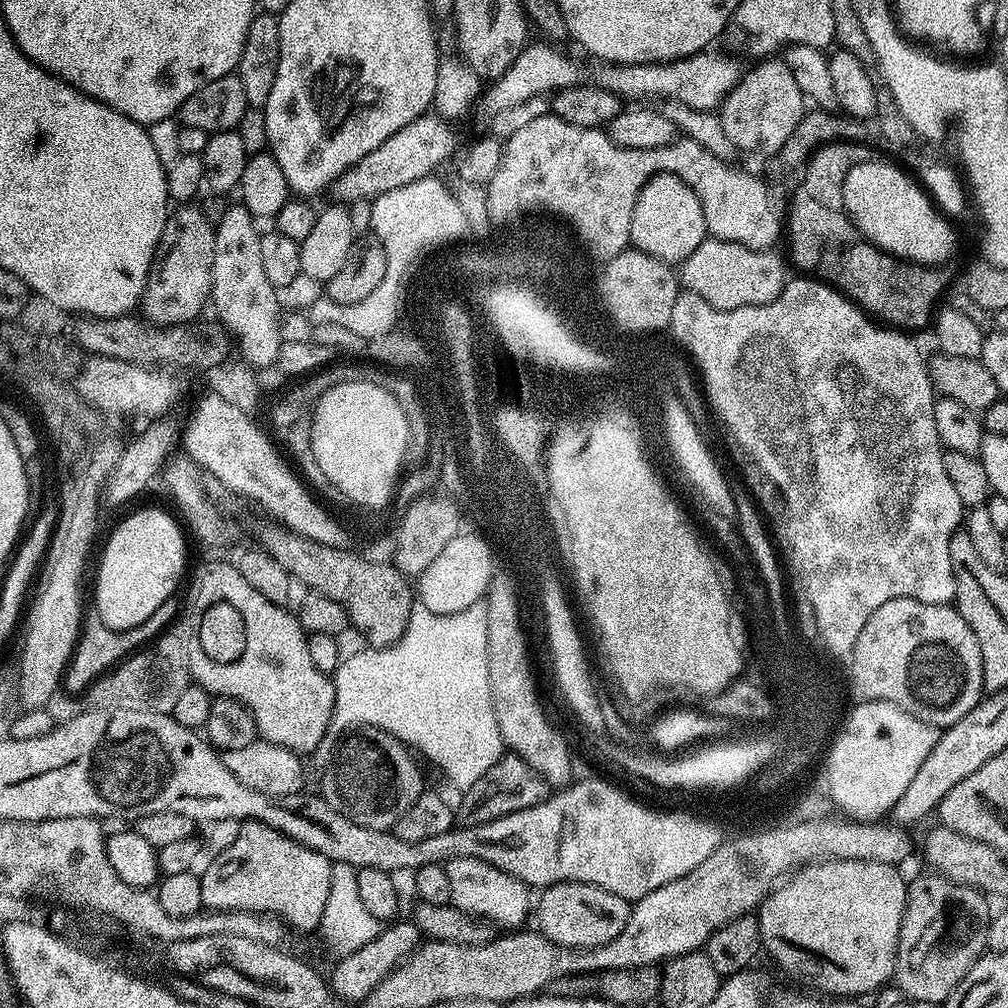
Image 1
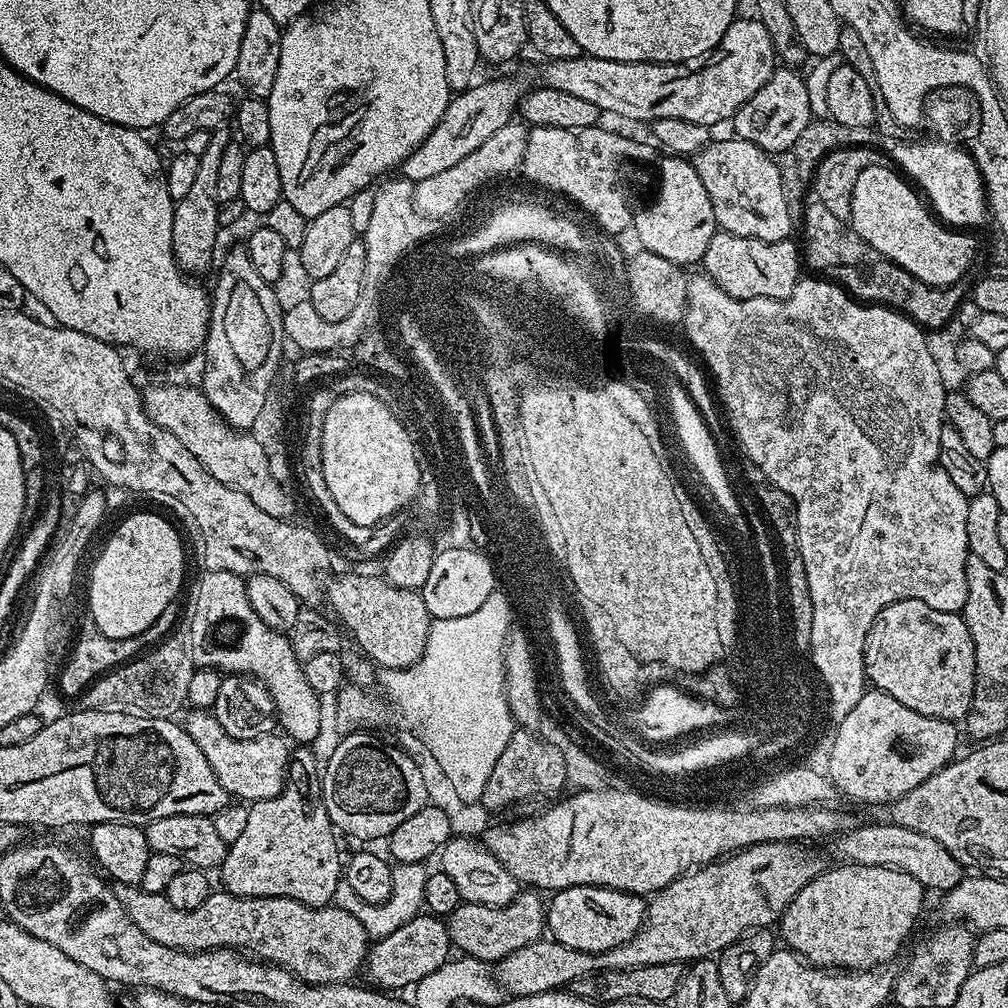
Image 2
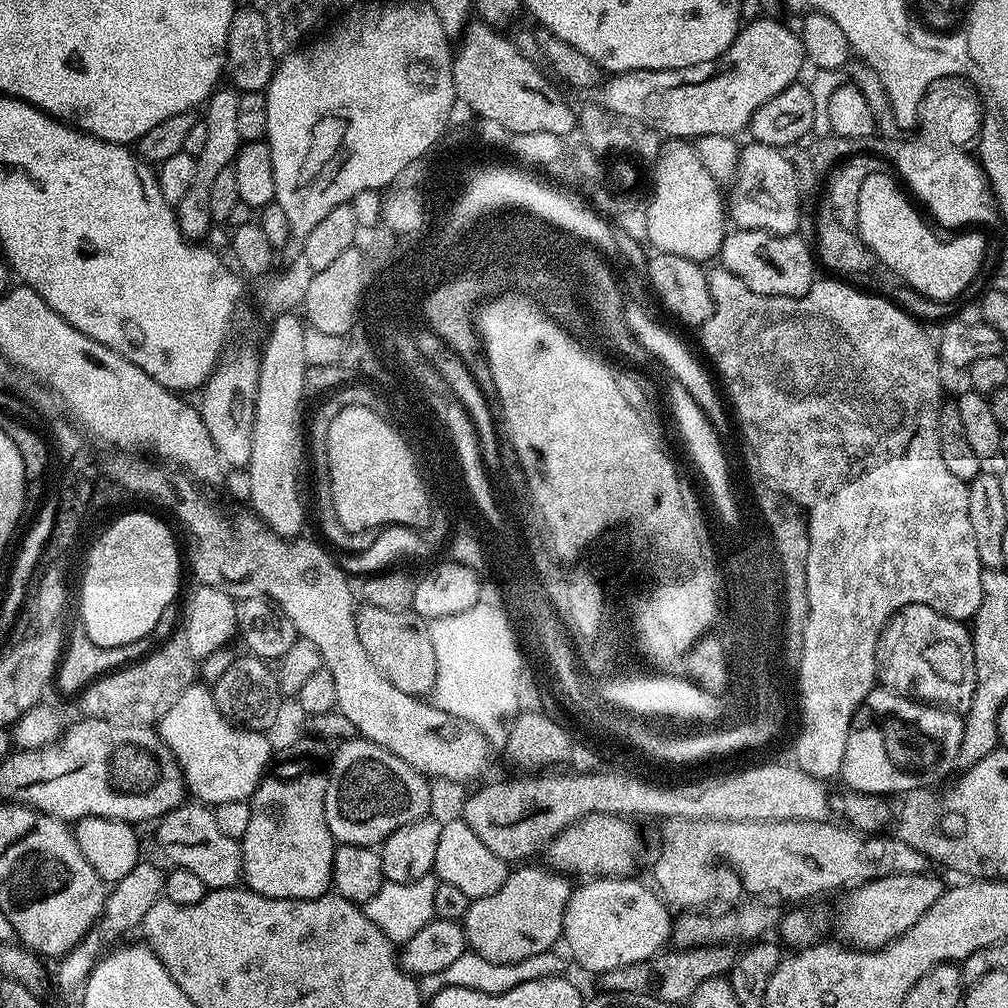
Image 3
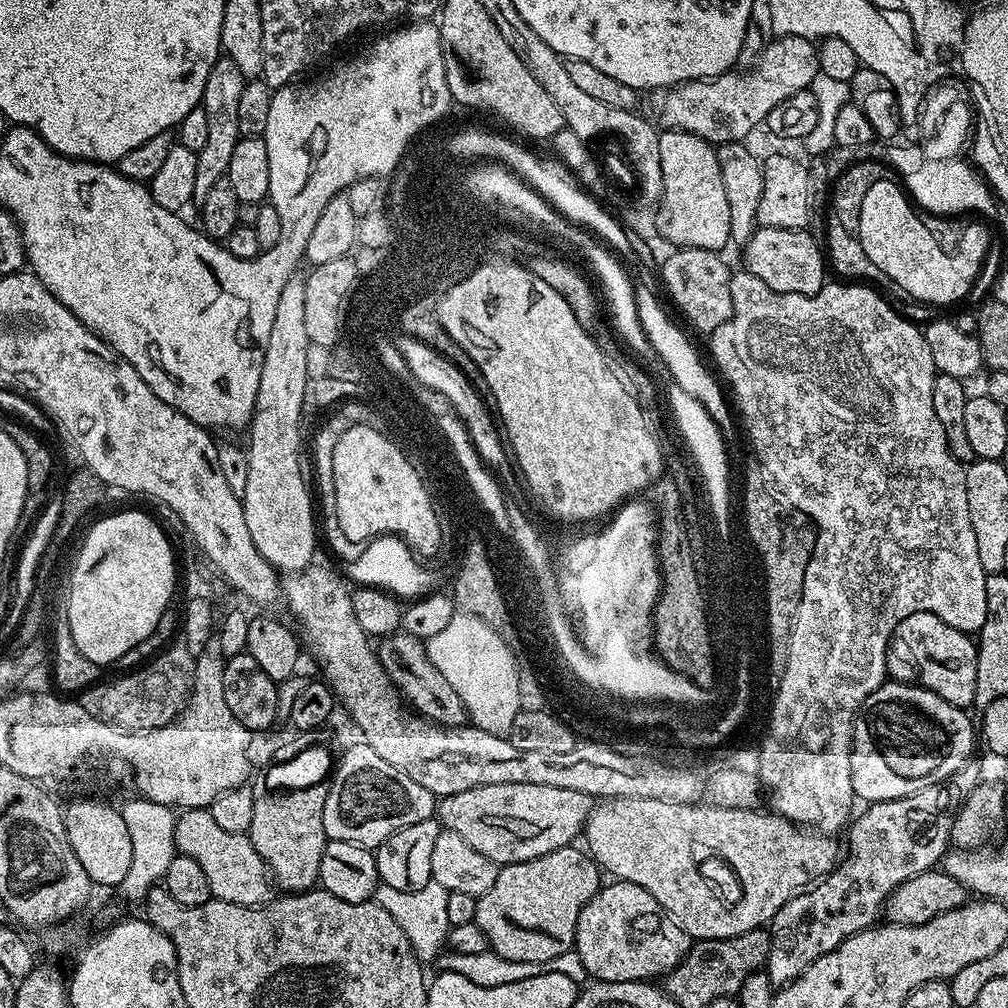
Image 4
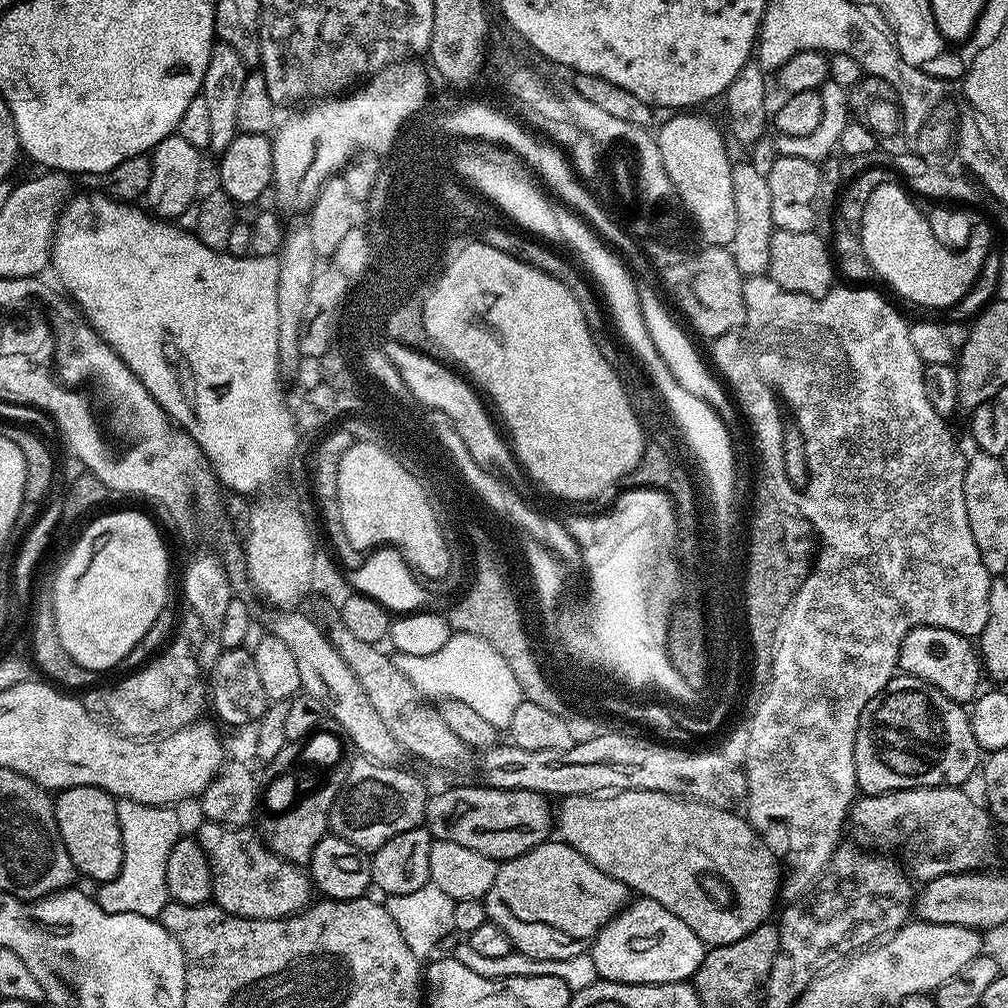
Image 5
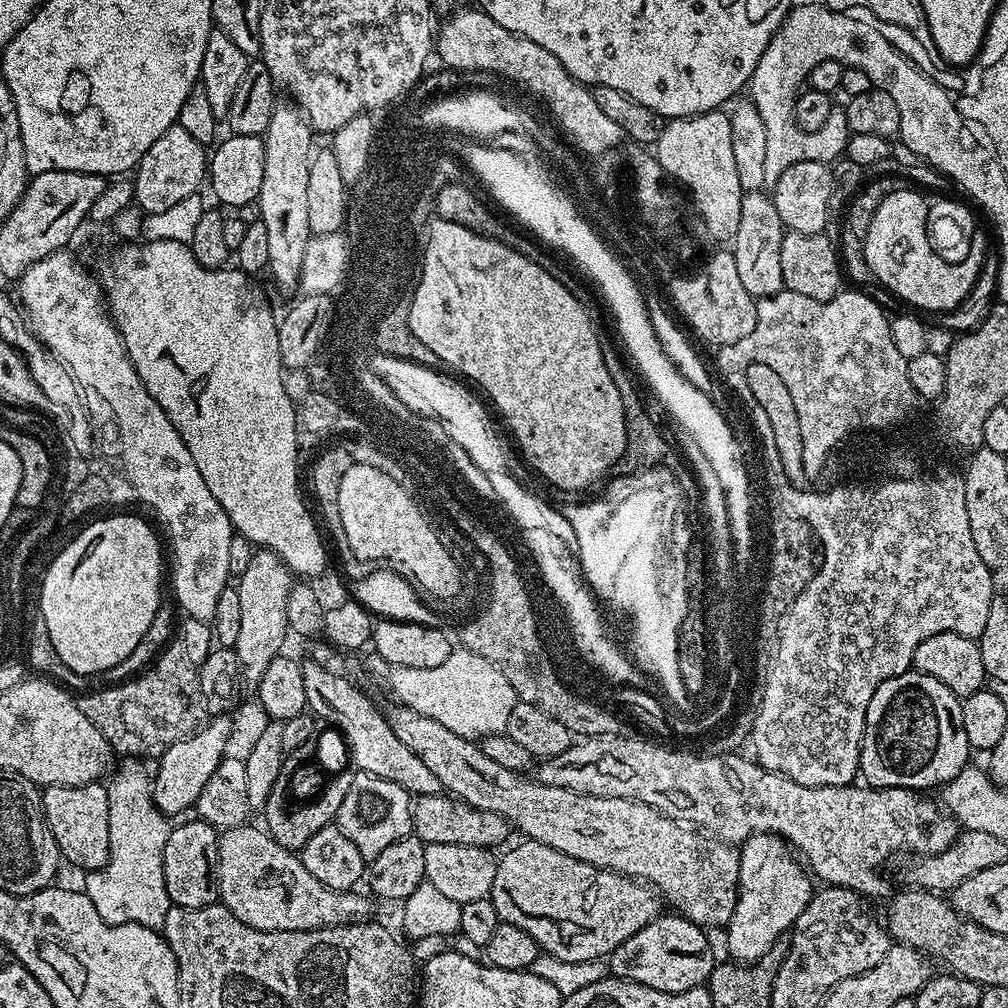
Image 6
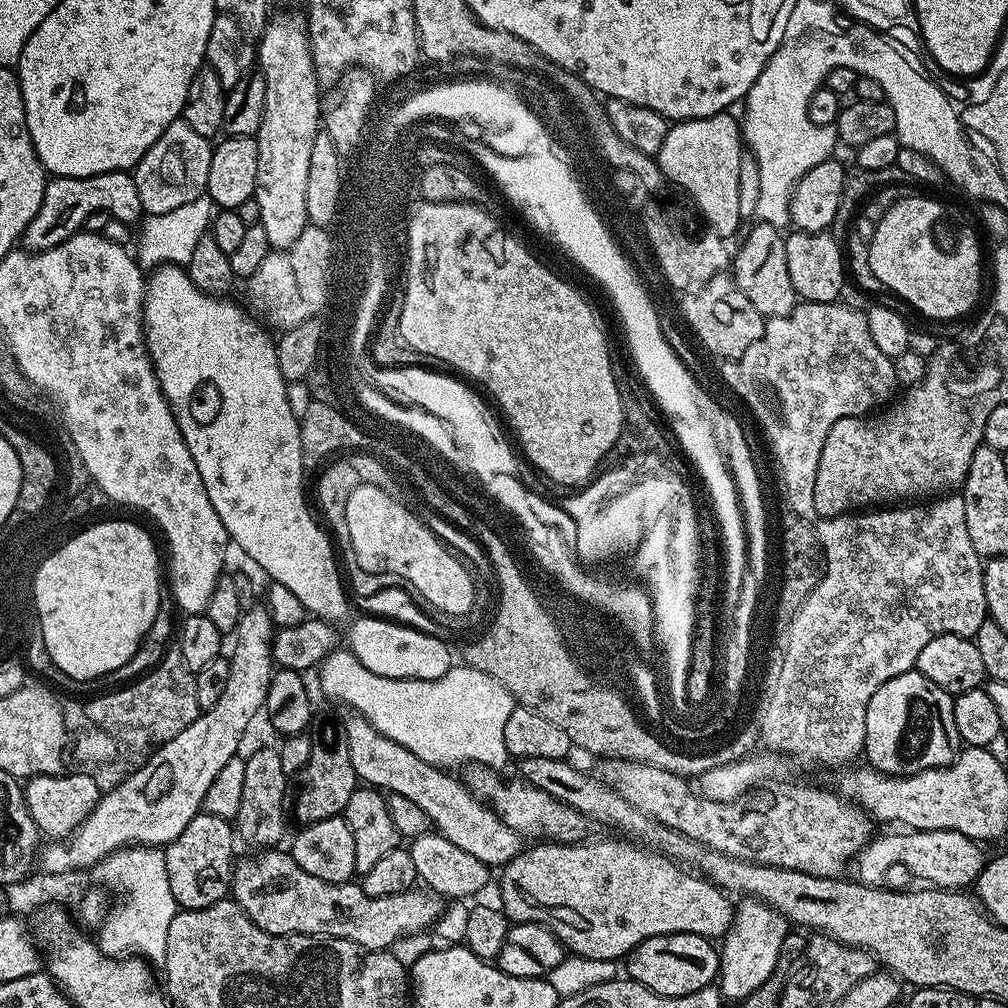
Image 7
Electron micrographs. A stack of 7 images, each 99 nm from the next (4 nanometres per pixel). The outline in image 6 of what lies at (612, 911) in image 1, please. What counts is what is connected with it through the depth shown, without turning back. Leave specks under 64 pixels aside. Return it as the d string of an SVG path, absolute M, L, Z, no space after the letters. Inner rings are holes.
M661 914L653 918L638 934L626 938L610 957L610 972L613 977L630 982L638 982L642 986L650 986L654 990L663 992L685 992L691 988L707 985L708 975L718 963L718 957L712 953L712 944L708 941L709 933L699 924L690 922L686 917L679 914Z

